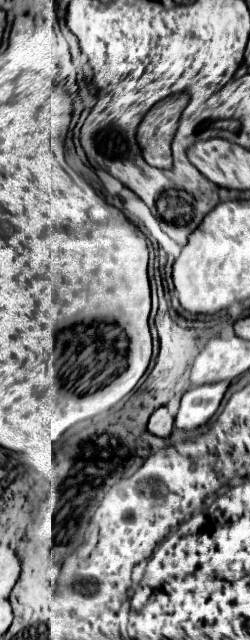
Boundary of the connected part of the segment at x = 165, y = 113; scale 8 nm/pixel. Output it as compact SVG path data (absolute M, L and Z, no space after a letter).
M172 96L156 104L156 108L152 108L148 116L144 116L138 132L138 142L148 164L156 168L172 166L170 146L186 104L188 96Z

